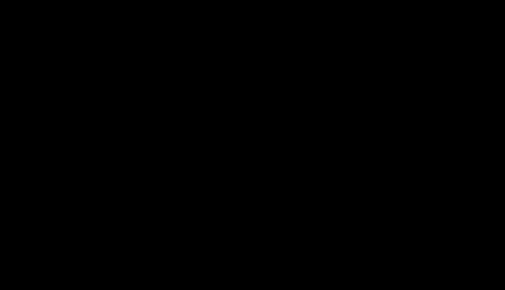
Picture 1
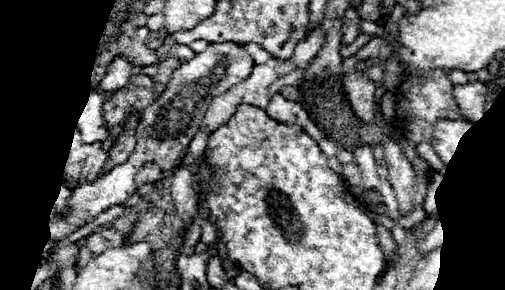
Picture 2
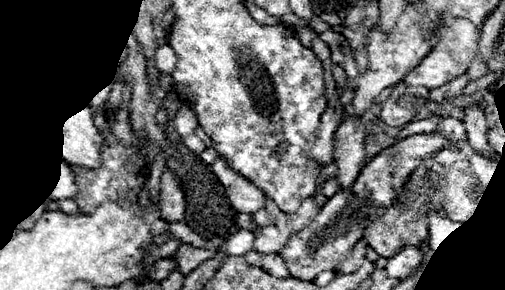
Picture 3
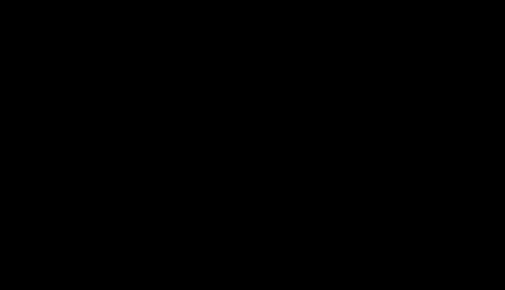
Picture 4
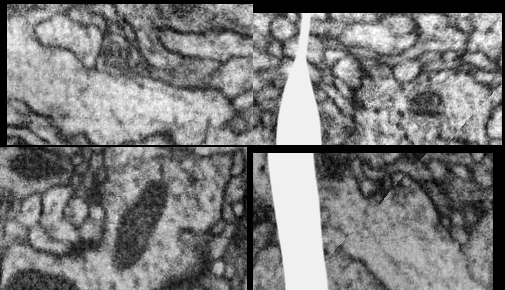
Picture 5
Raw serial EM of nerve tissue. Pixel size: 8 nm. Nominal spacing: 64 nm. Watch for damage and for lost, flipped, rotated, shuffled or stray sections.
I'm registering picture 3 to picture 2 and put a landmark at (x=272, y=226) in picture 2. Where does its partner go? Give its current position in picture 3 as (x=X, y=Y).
(x=275, y=87)

